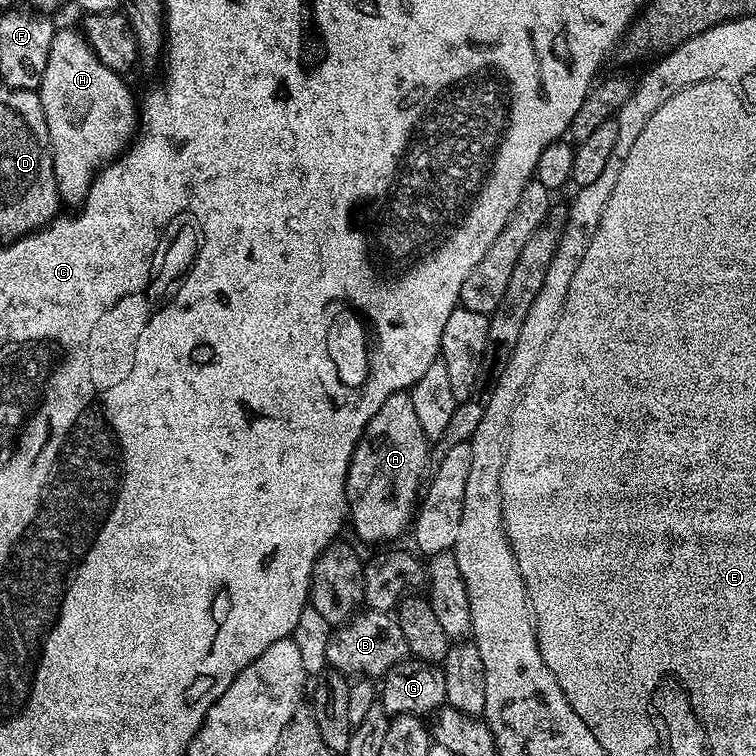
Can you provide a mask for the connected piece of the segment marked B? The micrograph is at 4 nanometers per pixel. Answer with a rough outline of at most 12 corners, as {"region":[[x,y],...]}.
{"region":[[361,611],[337,627],[327,667],[387,677],[408,655],[397,617]]}

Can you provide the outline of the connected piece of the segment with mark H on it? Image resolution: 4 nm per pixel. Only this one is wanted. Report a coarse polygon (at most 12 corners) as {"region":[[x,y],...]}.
{"region":[[79,31],[38,87],[56,189],[79,205],[138,132],[138,100]]}

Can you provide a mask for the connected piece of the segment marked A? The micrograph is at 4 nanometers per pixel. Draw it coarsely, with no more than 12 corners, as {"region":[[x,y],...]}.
{"region":[[408,392],[378,406],[350,458],[350,528],[409,531],[430,441]]}

